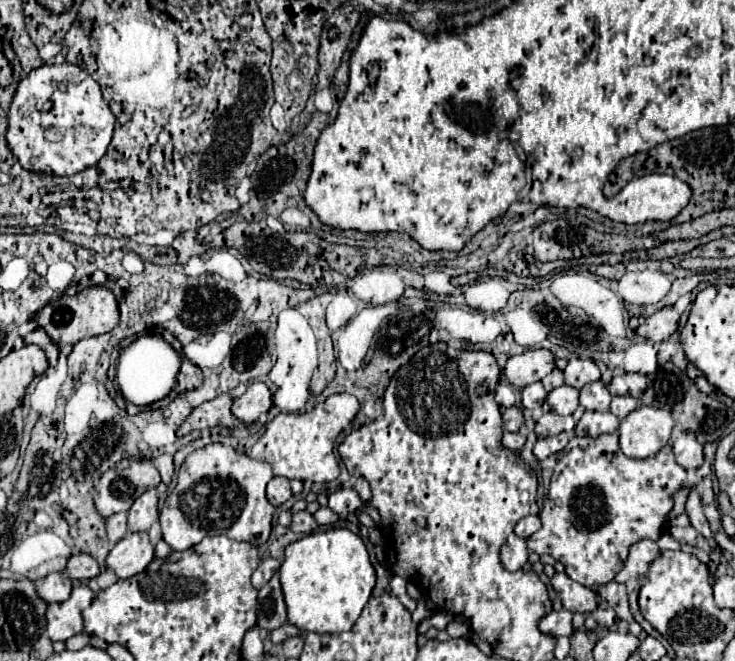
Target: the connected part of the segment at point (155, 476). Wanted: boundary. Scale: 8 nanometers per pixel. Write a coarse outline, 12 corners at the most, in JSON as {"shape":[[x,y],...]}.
{"shape":[[149,459],[115,463],[93,489],[103,517],[161,483]]}

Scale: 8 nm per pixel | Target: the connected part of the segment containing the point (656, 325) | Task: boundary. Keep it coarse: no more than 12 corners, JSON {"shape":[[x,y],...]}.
{"shape":[[665,307],[637,327],[637,335],[665,341],[679,327],[675,307]]}

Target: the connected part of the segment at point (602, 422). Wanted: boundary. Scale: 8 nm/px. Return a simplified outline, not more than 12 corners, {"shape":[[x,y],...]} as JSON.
{"shape":[[585,411],[577,435],[603,435],[619,427],[613,413]]}

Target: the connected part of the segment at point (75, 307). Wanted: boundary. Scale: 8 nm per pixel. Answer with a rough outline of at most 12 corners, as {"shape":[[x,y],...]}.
{"shape":[[101,285],[63,295],[39,313],[57,345],[109,333],[115,295]]}

